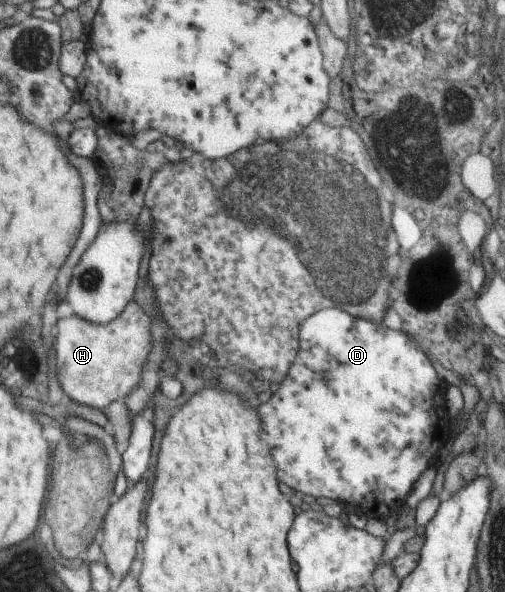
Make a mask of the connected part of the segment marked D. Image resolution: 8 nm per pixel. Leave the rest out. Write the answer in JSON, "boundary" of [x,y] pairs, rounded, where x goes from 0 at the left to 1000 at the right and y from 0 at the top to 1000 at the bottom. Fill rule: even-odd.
{"boundary":[[[669,520],[634,524],[596,537],[592,546],[590,600],[562,644],[554,647],[550,660],[537,667],[529,681],[519,681],[511,691],[511,704],[519,715],[519,745],[539,762],[539,772],[543,772],[543,782],[550,792],[550,809],[558,816],[566,816],[570,823],[578,823],[582,829],[618,836],[626,843],[650,840],[669,850],[681,846],[689,853],[697,851],[705,867],[721,868],[729,875],[764,875],[780,868],[788,870],[788,863],[796,860],[806,840],[818,829],[820,816],[844,792],[851,791],[855,772],[871,758],[871,748],[875,748],[871,718],[887,708],[879,669],[883,652],[859,623],[851,603],[834,588],[834,581],[822,573],[822,568],[806,561],[776,557],[760,547],[749,549],[721,537],[697,535]]]}

